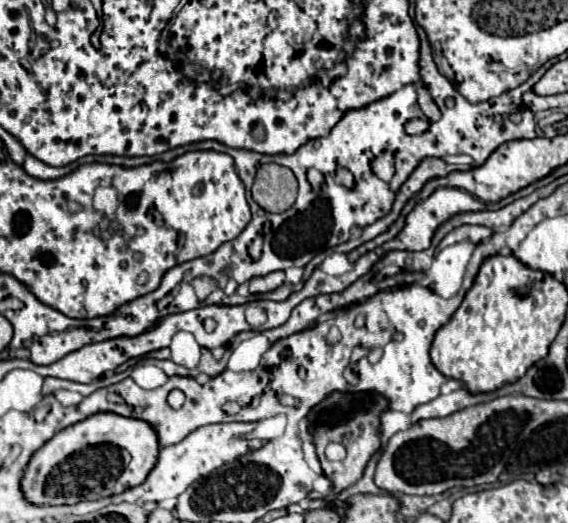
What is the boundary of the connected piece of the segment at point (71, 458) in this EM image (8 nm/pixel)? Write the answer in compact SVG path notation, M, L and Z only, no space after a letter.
M99 412L63 428L51 442L37 450L25 470L21 488L29 502L43 506L99 500L139 486L155 468L157 456L159 438L151 424L115 412Z

